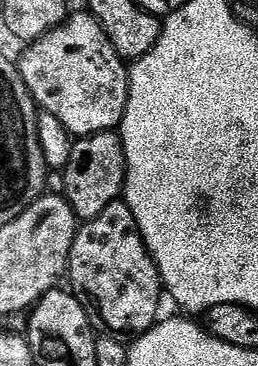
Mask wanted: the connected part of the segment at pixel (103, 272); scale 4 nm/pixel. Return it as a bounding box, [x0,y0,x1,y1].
[69,208,160,335]

